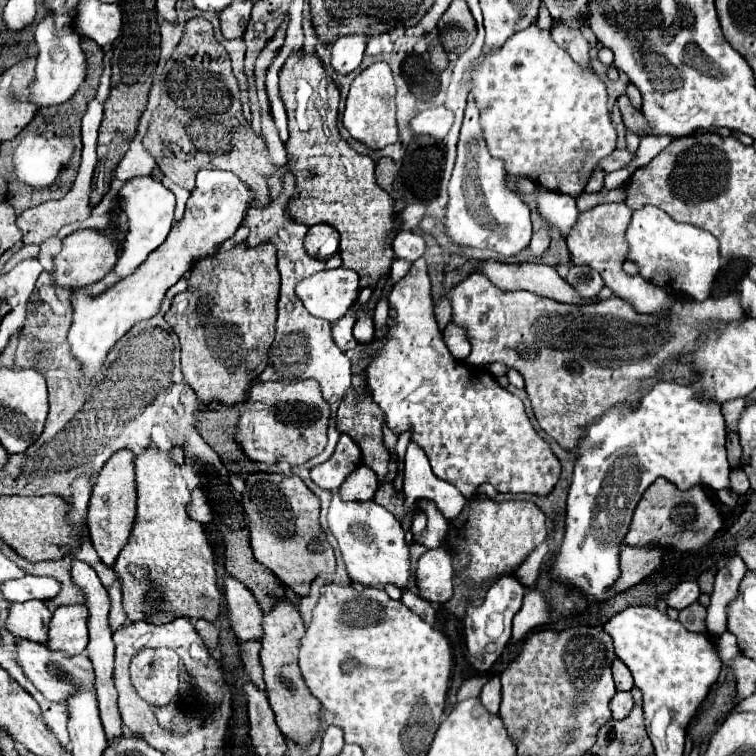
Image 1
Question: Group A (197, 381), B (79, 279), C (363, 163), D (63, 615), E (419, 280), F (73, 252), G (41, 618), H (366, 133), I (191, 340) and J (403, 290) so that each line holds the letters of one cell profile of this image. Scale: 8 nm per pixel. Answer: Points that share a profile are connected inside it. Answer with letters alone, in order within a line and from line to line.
A I
B F
C
D
E J
G
H

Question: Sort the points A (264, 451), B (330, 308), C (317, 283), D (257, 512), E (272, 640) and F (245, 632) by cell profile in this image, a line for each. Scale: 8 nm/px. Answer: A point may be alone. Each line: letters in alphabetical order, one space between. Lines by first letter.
A
B C
D
E
F

